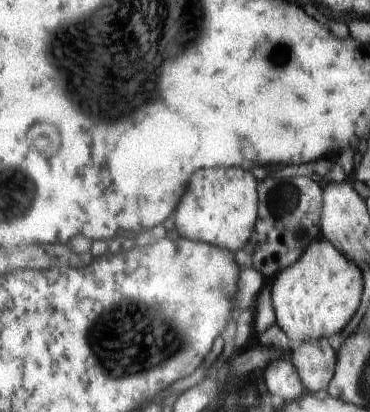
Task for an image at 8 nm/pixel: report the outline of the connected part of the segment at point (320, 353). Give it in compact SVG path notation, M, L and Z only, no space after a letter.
M328 338L294 345L292 360L308 392L329 390L336 376L338 354Z

